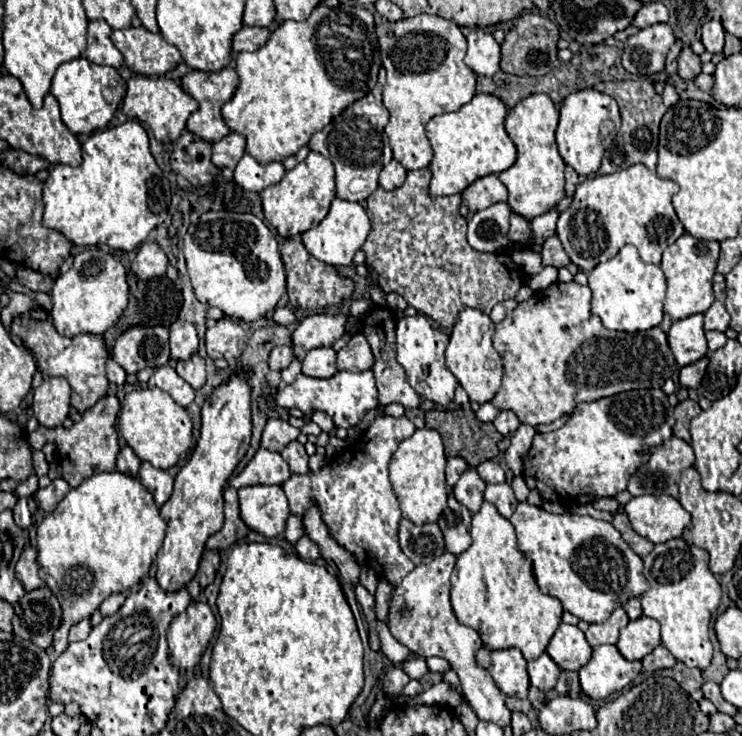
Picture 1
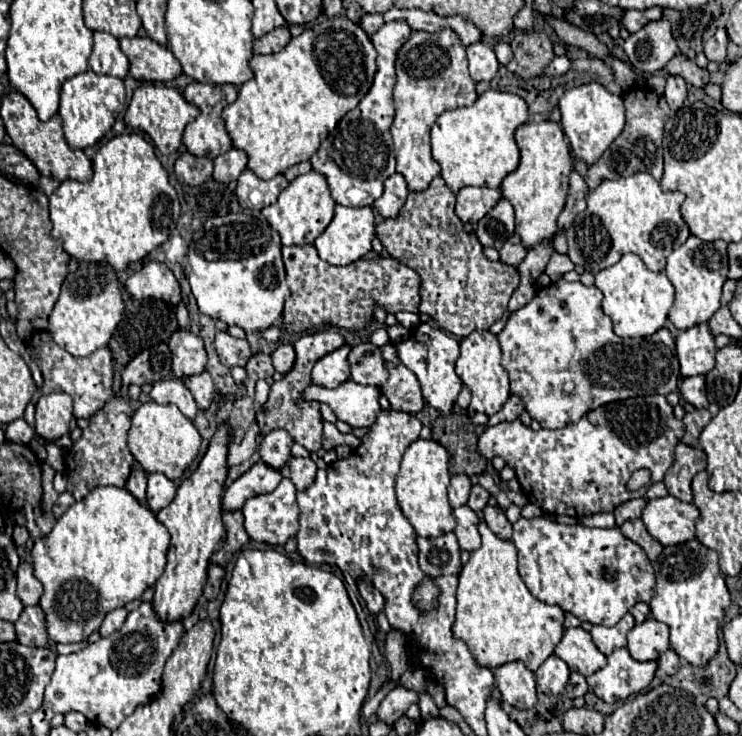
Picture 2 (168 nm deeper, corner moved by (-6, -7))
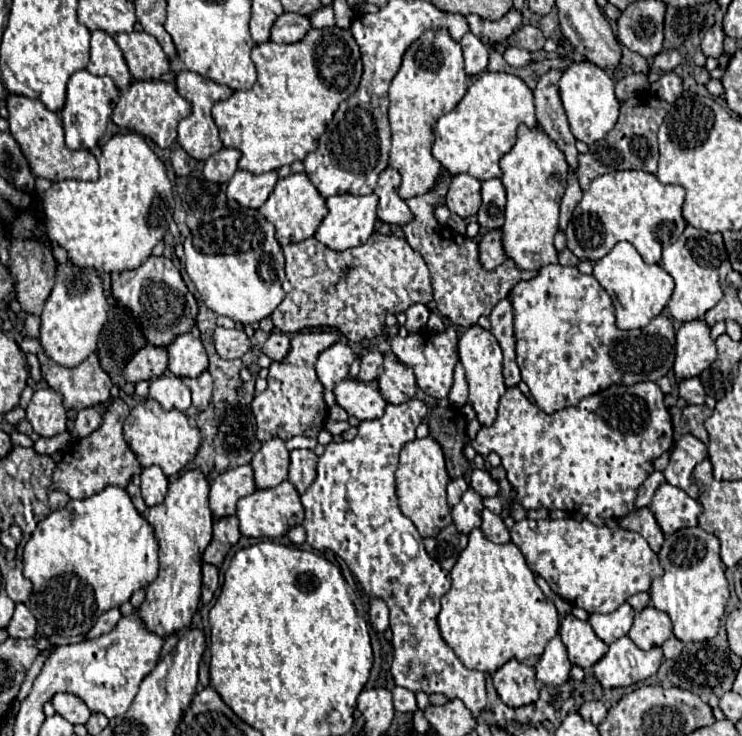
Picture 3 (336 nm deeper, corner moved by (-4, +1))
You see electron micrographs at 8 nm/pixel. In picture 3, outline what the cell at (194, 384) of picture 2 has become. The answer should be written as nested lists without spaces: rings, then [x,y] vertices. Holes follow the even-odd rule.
[[[204,372],[198,378],[184,378],[184,384],[192,390],[192,406],[196,410],[206,410],[212,400],[212,376]]]

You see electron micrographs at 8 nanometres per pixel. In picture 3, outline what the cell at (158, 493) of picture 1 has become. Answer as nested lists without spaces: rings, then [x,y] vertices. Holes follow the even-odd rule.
[[[150,466],[142,470],[140,480],[142,480],[142,496],[146,506],[160,504],[168,490],[168,478],[164,476],[164,472],[158,466]]]

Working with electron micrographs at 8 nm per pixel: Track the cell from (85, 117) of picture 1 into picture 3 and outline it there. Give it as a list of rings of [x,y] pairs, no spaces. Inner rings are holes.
[[[80,70],[70,76],[66,104],[64,104],[64,110],[60,112],[62,126],[66,132],[66,146],[70,150],[80,150],[80,148],[90,150],[98,144],[98,140],[104,136],[106,124],[110,120],[114,104],[118,102],[118,96],[120,92],[112,82],[112,78],[108,76],[94,76],[88,70]]]

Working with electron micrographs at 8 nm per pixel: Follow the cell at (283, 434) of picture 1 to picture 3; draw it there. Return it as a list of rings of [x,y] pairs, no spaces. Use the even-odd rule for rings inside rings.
[[[272,438],[262,444],[262,448],[252,458],[256,488],[272,488],[288,478],[290,454],[280,438]]]

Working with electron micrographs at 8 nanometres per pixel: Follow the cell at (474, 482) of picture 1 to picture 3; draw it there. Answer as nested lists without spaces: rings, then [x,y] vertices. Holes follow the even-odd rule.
[[[474,470],[470,476],[470,486],[480,494],[480,496],[496,496],[500,492],[498,482],[492,480],[492,476],[486,470]]]

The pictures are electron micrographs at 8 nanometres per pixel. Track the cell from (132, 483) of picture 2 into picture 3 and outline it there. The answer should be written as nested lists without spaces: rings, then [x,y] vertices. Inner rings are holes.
[[[134,476],[134,478],[130,480],[130,484],[128,484],[126,492],[128,492],[128,496],[132,498],[132,502],[134,502],[134,506],[136,506],[138,514],[140,514],[140,516],[146,516],[148,506],[144,504],[144,500],[142,500],[142,496],[140,496],[140,478],[138,478],[138,476]]]

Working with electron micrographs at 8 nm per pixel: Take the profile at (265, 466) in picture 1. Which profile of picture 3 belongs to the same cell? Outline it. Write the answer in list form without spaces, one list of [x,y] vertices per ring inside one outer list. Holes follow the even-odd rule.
[[[240,466],[234,470],[226,470],[210,484],[210,510],[214,520],[232,516],[236,512],[236,502],[242,496],[248,496],[256,490],[254,474],[250,466]]]

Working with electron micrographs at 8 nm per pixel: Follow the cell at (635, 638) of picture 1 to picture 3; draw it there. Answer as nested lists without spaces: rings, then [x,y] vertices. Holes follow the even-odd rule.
[[[646,606],[642,612],[636,614],[628,636],[642,650],[662,646],[672,636],[670,618],[666,612],[656,610],[654,606]]]

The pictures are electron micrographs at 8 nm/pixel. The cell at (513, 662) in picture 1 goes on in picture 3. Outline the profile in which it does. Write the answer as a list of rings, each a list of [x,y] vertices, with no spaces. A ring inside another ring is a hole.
[[[518,660],[506,662],[492,674],[492,684],[506,706],[518,708],[538,700],[538,684],[534,668],[520,664]]]

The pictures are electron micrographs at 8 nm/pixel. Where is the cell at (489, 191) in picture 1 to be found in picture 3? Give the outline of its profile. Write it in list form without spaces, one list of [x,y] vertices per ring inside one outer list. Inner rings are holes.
[[[456,174],[446,194],[446,206],[460,218],[470,218],[480,208],[480,180],[470,174]]]

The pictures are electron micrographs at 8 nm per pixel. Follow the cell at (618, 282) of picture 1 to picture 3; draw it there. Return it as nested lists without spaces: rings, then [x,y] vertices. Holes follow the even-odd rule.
[[[618,242],[604,258],[600,258],[594,264],[594,278],[608,294],[612,294],[616,308],[616,326],[620,330],[644,328],[654,316],[662,312],[674,290],[672,276],[658,264],[646,264],[630,242]]]

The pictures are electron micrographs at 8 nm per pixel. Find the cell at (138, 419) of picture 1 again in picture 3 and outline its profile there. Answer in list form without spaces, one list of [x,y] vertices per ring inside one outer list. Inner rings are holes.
[[[146,398],[130,412],[130,416],[124,422],[124,438],[144,468],[156,464],[162,468],[162,472],[168,478],[176,476],[188,462],[196,458],[200,442],[202,442],[200,430],[192,428],[188,424],[188,418],[180,410],[166,412],[152,398]]]

